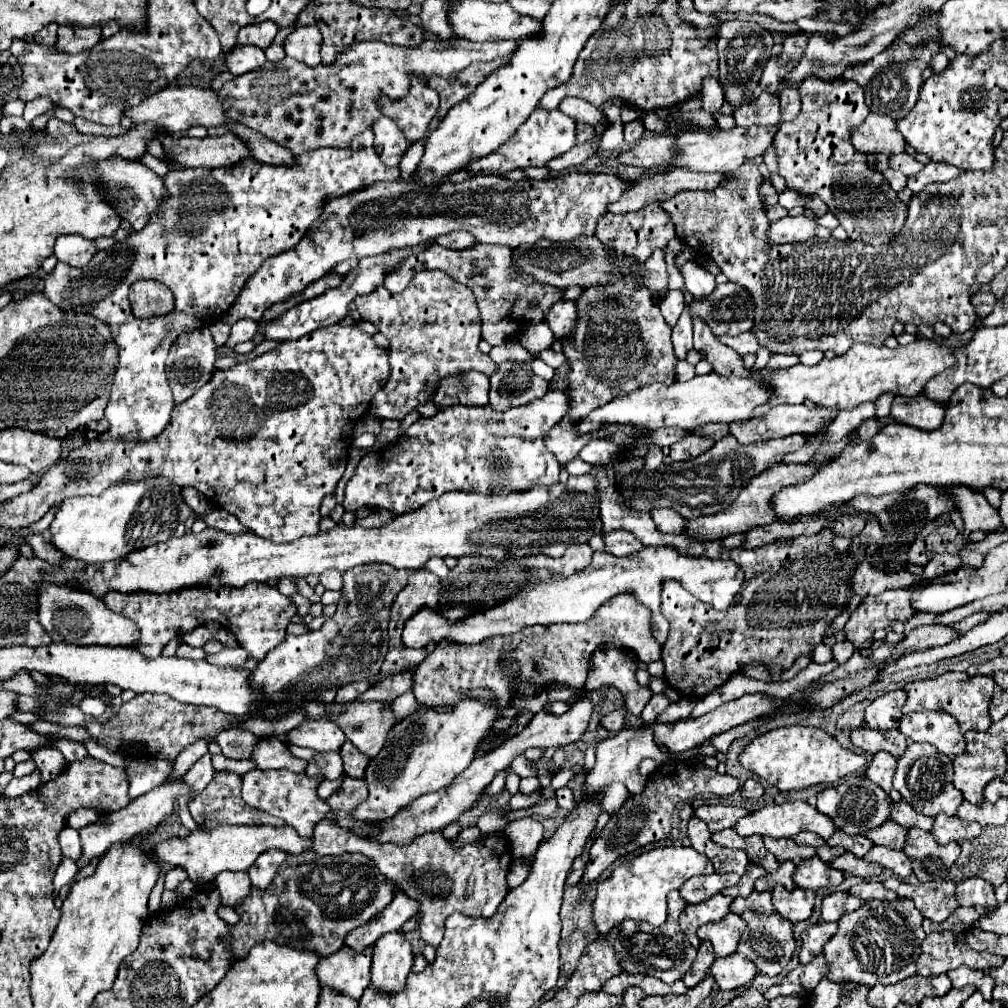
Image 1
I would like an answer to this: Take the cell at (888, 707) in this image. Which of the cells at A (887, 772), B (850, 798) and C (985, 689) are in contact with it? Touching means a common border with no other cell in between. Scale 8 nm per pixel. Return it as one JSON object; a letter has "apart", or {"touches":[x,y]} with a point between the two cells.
{"A":"apart","B":"apart","C":{"touches":[905,701]}}

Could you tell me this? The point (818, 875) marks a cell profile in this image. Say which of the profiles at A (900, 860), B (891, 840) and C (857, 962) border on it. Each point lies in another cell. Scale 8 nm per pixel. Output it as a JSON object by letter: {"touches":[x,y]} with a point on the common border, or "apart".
{"A":"apart","B":"apart","C":"apart"}

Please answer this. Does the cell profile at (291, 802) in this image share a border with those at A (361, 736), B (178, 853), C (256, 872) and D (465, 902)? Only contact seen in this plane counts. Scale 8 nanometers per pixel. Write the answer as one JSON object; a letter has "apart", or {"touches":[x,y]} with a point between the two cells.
{"A":"apart","B":{"touches":[297,832]},"C":"apart","D":{"touches":[317,824]}}

